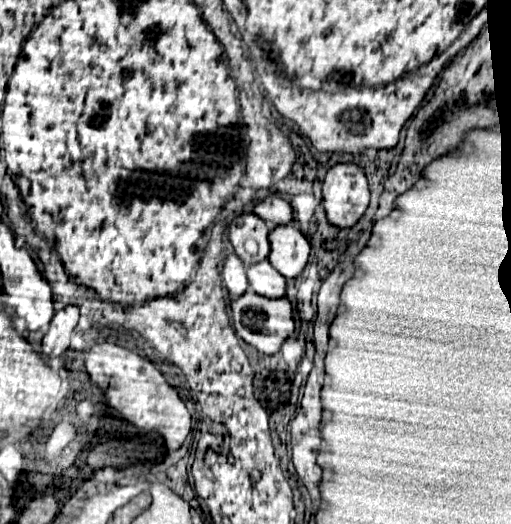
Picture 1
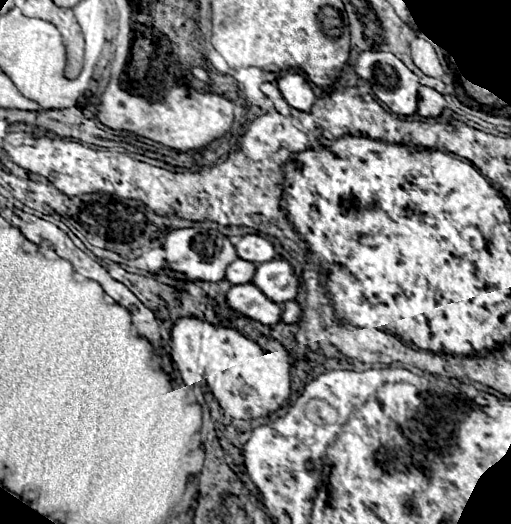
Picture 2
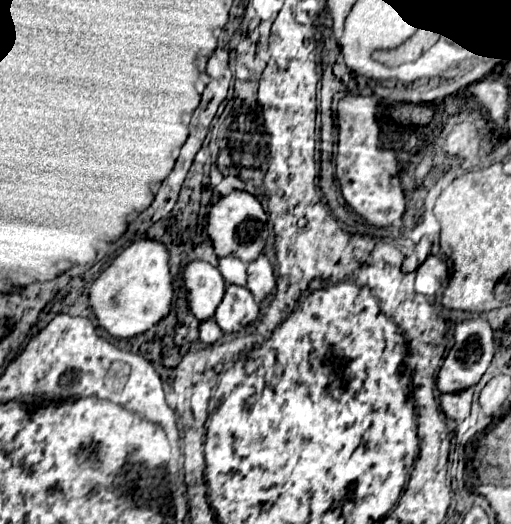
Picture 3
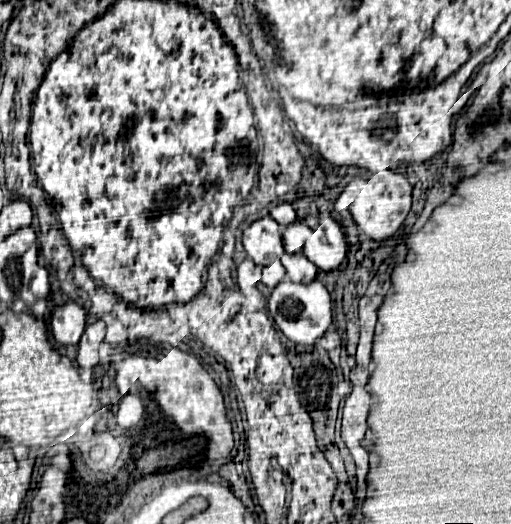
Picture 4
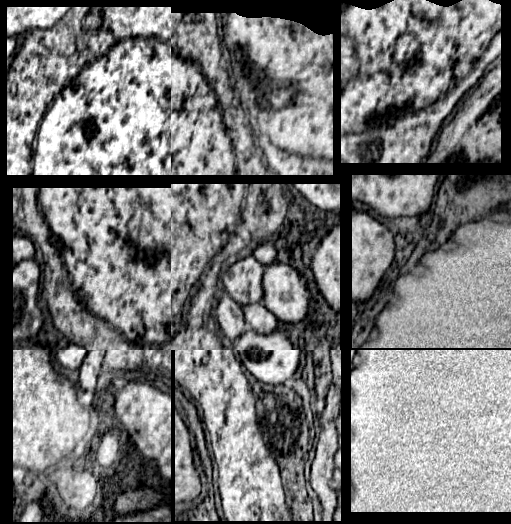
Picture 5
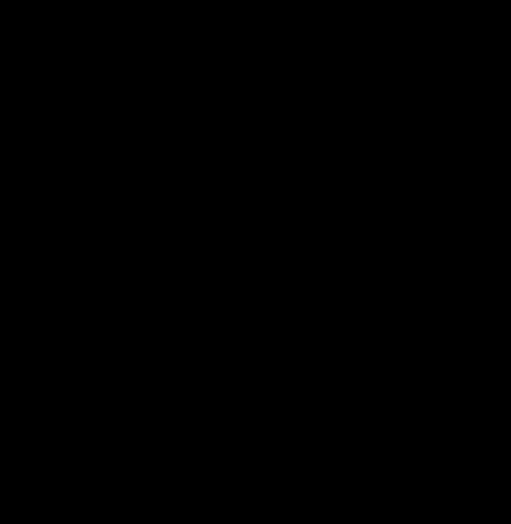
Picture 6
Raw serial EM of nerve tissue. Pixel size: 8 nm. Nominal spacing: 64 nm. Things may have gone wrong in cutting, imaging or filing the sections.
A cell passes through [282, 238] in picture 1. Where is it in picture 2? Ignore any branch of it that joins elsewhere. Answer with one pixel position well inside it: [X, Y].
[247, 299]

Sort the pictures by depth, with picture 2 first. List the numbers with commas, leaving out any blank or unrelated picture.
2, 3, 5, 4, 1

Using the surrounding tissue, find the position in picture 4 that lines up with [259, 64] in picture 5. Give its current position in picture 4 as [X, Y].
[271, 18]

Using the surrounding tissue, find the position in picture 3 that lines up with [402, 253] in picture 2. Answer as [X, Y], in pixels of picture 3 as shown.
[305, 425]

